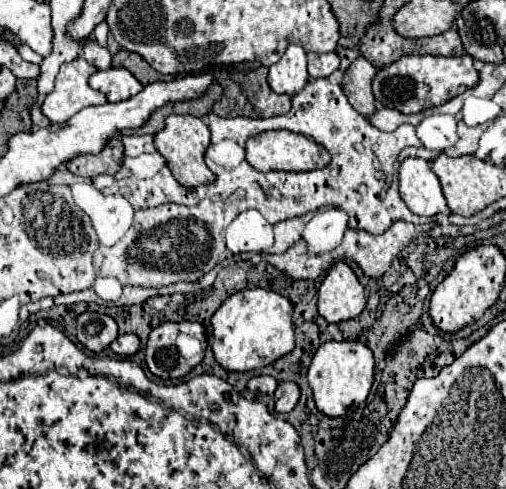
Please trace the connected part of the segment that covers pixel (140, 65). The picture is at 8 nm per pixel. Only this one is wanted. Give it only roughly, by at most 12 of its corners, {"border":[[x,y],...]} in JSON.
{"border":[[114,54],[112,66],[130,70],[144,86],[170,80],[140,54]]}

